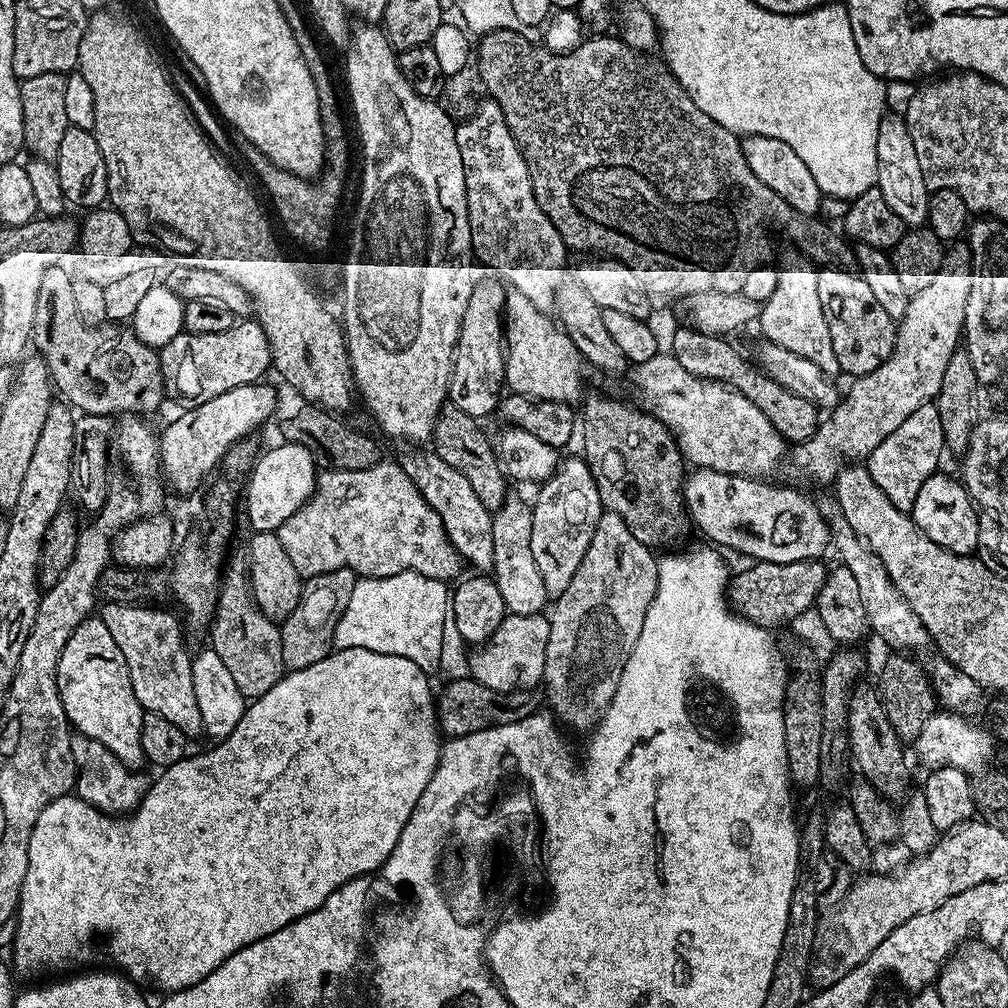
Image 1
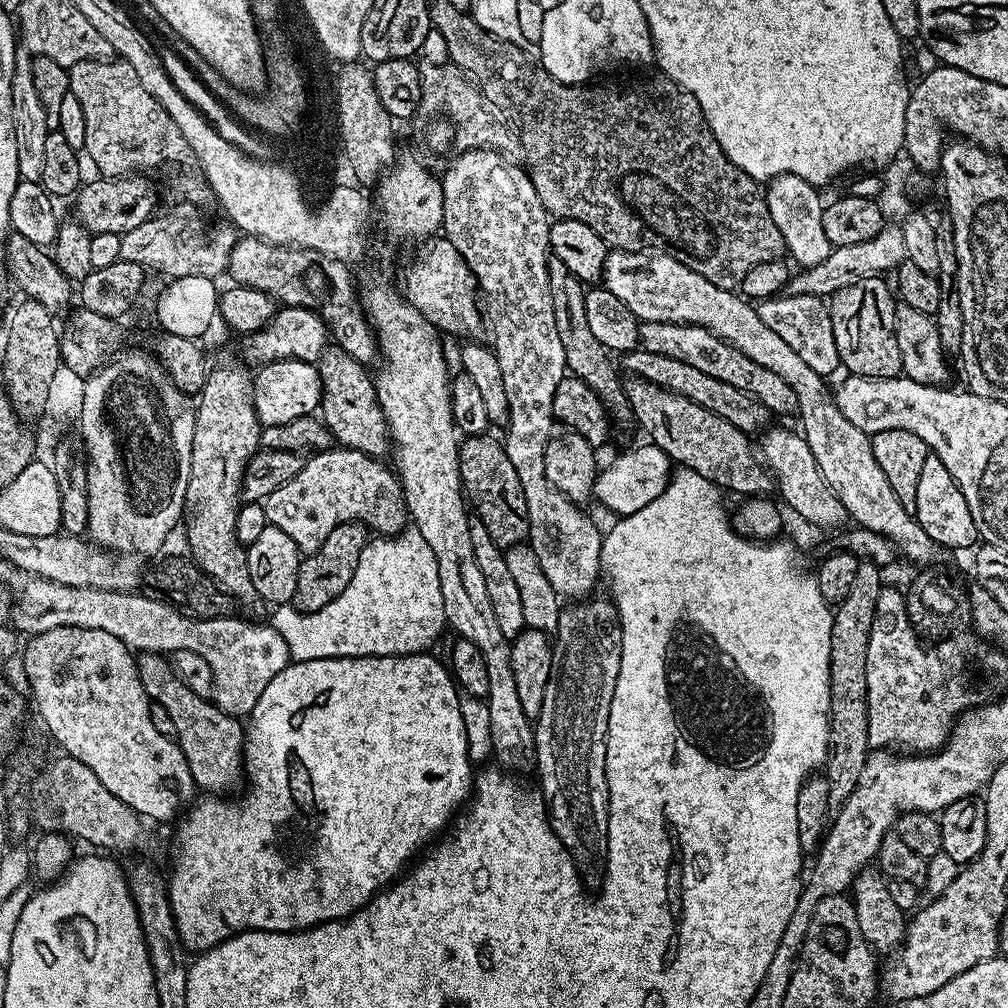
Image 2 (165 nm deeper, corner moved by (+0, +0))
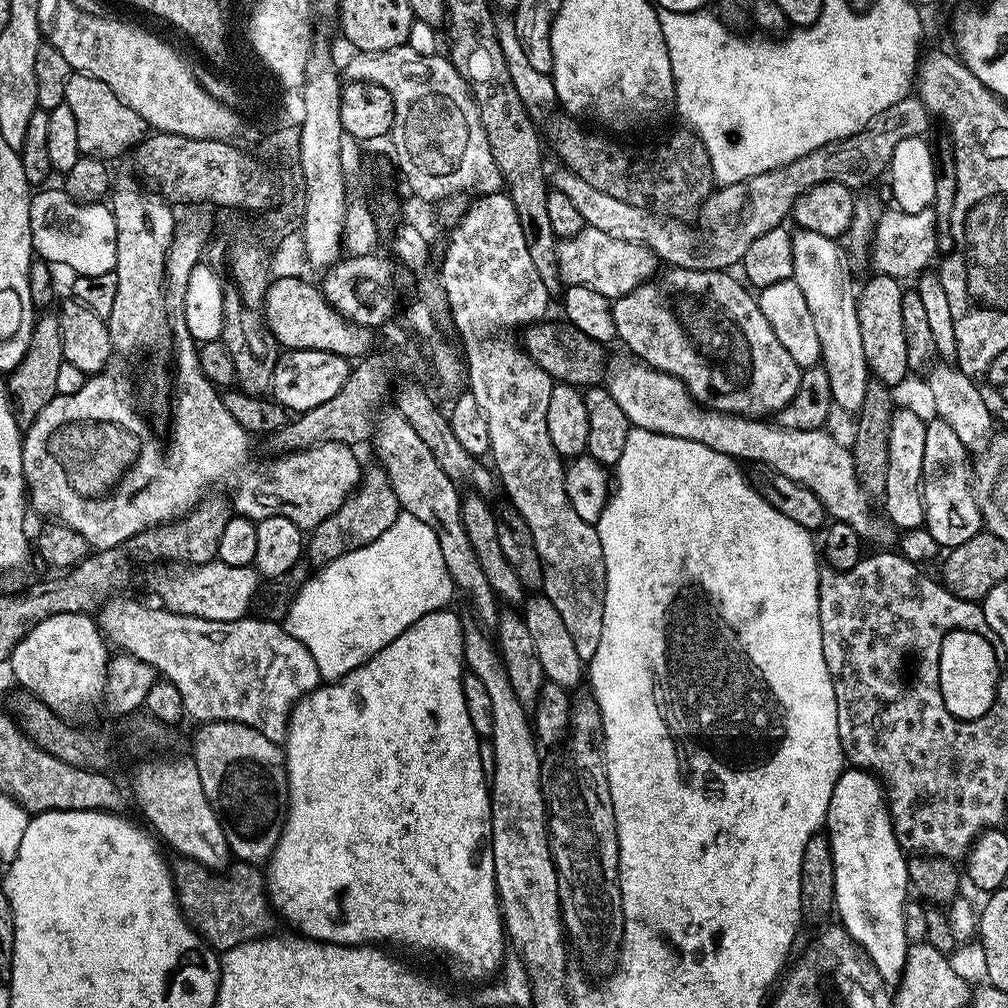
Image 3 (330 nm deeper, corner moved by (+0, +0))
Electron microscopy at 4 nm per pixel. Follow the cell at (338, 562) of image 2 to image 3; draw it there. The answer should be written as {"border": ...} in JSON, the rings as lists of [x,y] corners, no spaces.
{"border":[[[379,466],[363,469],[360,482],[355,492],[347,496],[338,510],[326,518],[326,522],[318,522],[316,528],[311,529],[306,540],[306,559],[313,566],[323,566],[334,562],[334,558],[342,558],[350,550],[358,550],[374,538],[386,534],[401,514],[401,506],[394,494],[394,486],[390,486],[390,478],[386,470]]]}

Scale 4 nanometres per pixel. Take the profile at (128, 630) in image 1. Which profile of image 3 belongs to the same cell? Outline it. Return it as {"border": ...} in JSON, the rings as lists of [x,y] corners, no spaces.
{"border":[[[210,720],[201,723],[197,728],[200,729],[197,730],[196,737],[192,740],[190,758],[198,766],[198,778],[202,778],[202,790],[206,790],[206,798],[210,802],[214,814],[225,827],[224,833],[226,834],[229,853],[231,853],[236,860],[245,860],[248,864],[257,866],[263,865],[272,857],[274,846],[278,842],[278,838],[284,829],[284,817],[288,811],[288,768],[284,765],[283,747],[281,747],[277,741],[266,738],[266,734],[258,734],[258,730],[254,730],[250,726],[239,724],[238,722],[230,722],[229,720]]]}

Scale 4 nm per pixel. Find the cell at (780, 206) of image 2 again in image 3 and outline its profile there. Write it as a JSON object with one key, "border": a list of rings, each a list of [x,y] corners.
{"border":[[[796,230],[792,232],[792,245],[794,246],[794,274],[798,290],[802,290],[802,298],[806,298],[807,319],[812,319],[812,332],[816,335],[816,344],[820,347],[822,367],[826,374],[830,374],[830,394],[833,405],[844,412],[859,413],[862,406],[862,398],[866,398],[866,386],[870,379],[868,363],[866,362],[866,350],[862,350],[862,330],[858,330],[858,299],[857,285],[852,285],[852,273],[854,268],[849,263],[849,256],[843,247],[839,248],[837,241],[830,236],[814,234]]]}

